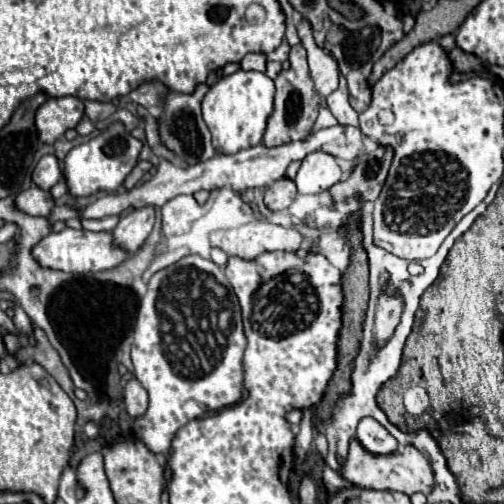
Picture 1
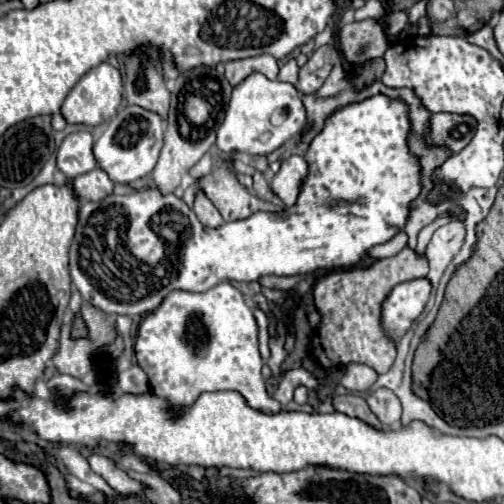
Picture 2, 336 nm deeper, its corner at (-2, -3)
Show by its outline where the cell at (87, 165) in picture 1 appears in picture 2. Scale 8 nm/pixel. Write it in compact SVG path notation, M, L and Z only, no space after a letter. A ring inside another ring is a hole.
M128 105L110 119L106 131L94 143L94 157L98 167L108 173L114 183L130 183L140 177L146 177L156 167L158 155L164 145L164 121L142 107Z

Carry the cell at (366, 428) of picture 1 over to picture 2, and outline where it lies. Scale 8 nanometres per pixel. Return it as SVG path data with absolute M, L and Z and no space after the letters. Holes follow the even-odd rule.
M376 389L374 393L370 393L368 405L370 405L372 413L380 419L382 425L392 427L392 425L400 423L402 407L400 407L398 397L390 389Z

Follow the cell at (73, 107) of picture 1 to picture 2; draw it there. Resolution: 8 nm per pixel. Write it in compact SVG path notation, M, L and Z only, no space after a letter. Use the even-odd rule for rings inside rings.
M102 63L94 69L90 69L68 93L64 105L62 105L62 117L68 123L80 123L80 125L100 125L108 119L112 119L120 107L120 95L122 95L122 79L120 71L112 67L110 63Z

